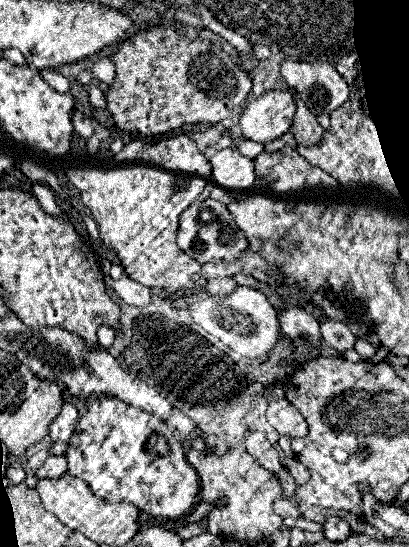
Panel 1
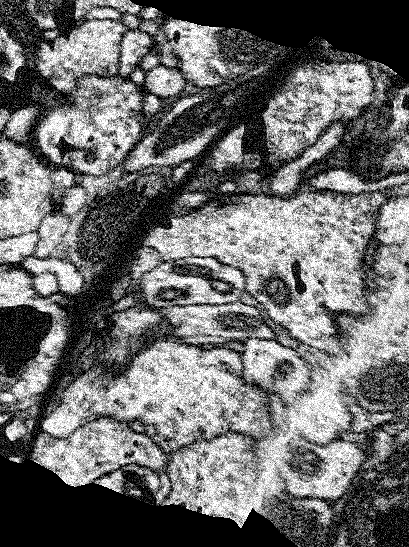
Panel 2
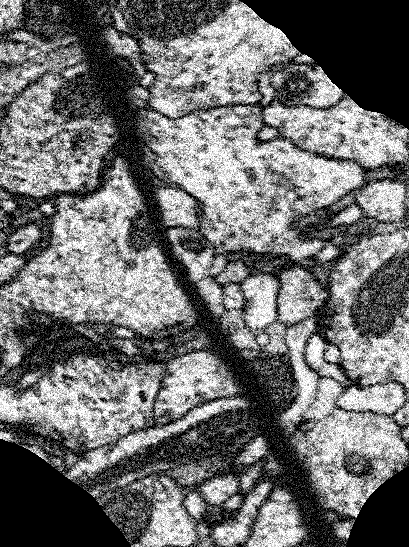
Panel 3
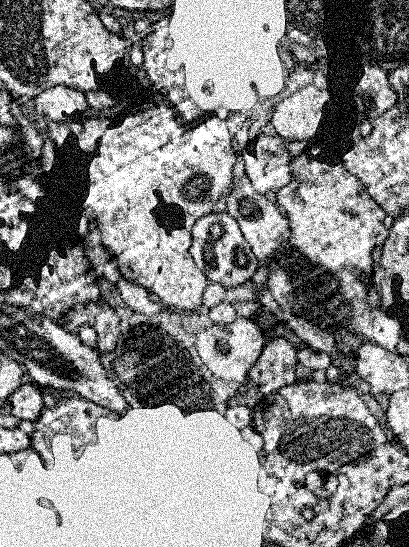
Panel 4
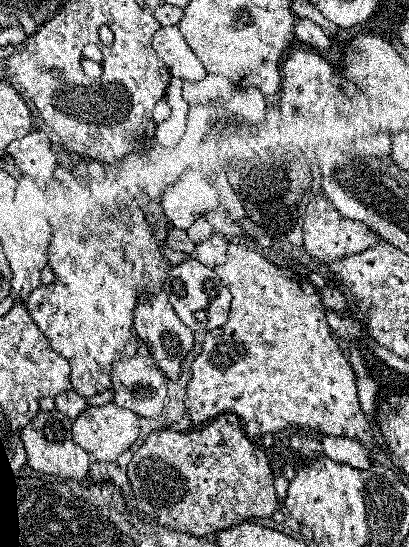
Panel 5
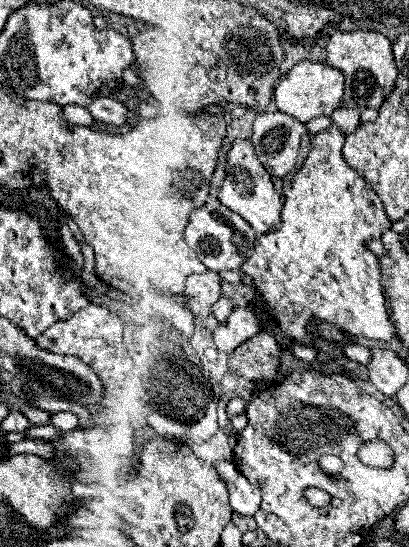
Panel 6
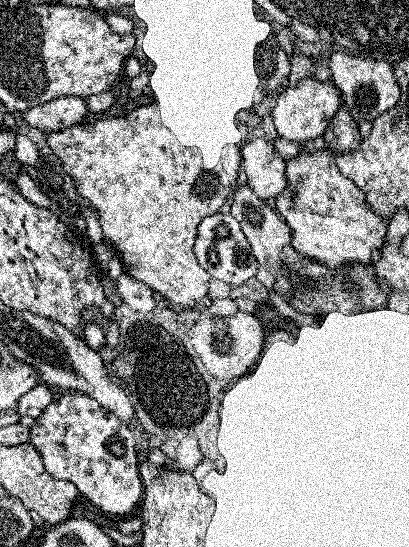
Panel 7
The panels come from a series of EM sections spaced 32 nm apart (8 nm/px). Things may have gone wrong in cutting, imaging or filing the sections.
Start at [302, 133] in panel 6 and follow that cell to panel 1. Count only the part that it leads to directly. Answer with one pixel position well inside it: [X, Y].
[237, 174]

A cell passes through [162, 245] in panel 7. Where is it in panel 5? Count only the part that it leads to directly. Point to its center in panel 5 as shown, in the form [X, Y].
[273, 364]

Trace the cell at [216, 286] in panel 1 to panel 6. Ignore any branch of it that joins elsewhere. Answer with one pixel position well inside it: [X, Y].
[222, 310]

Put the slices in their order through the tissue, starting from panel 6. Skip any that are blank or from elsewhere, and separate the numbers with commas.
6, 3, 5, 2, 4, 7, 1

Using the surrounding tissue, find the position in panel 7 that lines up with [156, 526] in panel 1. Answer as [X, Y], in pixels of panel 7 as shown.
[92, 519]

